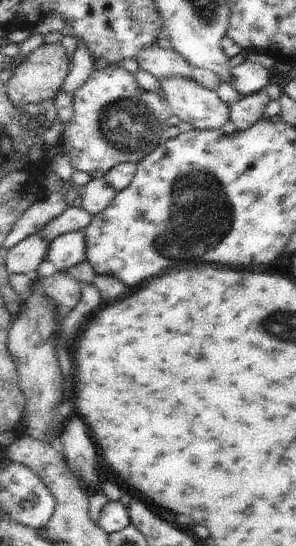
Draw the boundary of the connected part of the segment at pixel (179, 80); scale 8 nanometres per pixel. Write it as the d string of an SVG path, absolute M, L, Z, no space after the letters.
M172 75L163 79L158 79L165 96L169 100L171 110L180 119L195 125L198 129L219 129L226 126L226 122L231 119L232 107L228 102L220 98L220 94L215 90L210 90L206 85L200 84L196 79L189 79L182 75Z

